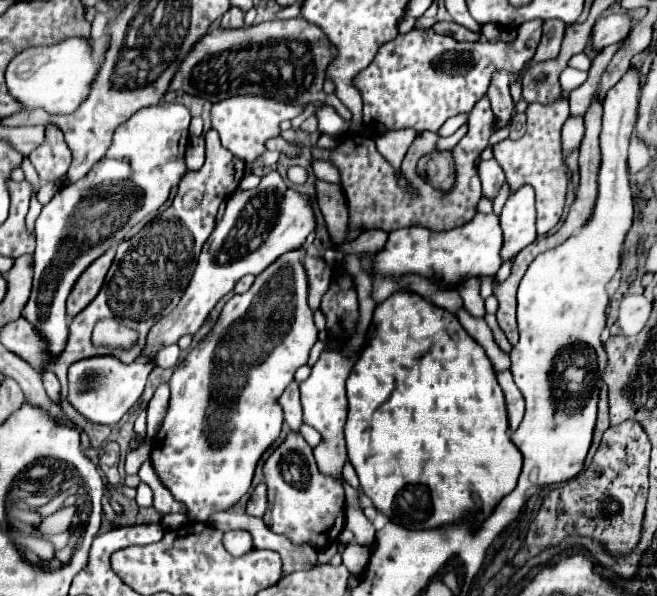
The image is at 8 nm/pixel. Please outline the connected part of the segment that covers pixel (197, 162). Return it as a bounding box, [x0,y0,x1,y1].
[185,137,204,171]

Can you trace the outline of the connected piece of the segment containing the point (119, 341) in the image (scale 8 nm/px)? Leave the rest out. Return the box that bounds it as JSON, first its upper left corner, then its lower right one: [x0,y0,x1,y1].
[94,319,136,349]

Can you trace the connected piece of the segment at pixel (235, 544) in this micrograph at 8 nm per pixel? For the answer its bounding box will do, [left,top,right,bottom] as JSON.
[224,529,254,557]

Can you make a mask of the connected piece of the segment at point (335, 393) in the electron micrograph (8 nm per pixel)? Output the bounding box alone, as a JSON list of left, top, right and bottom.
[300,343,360,483]

